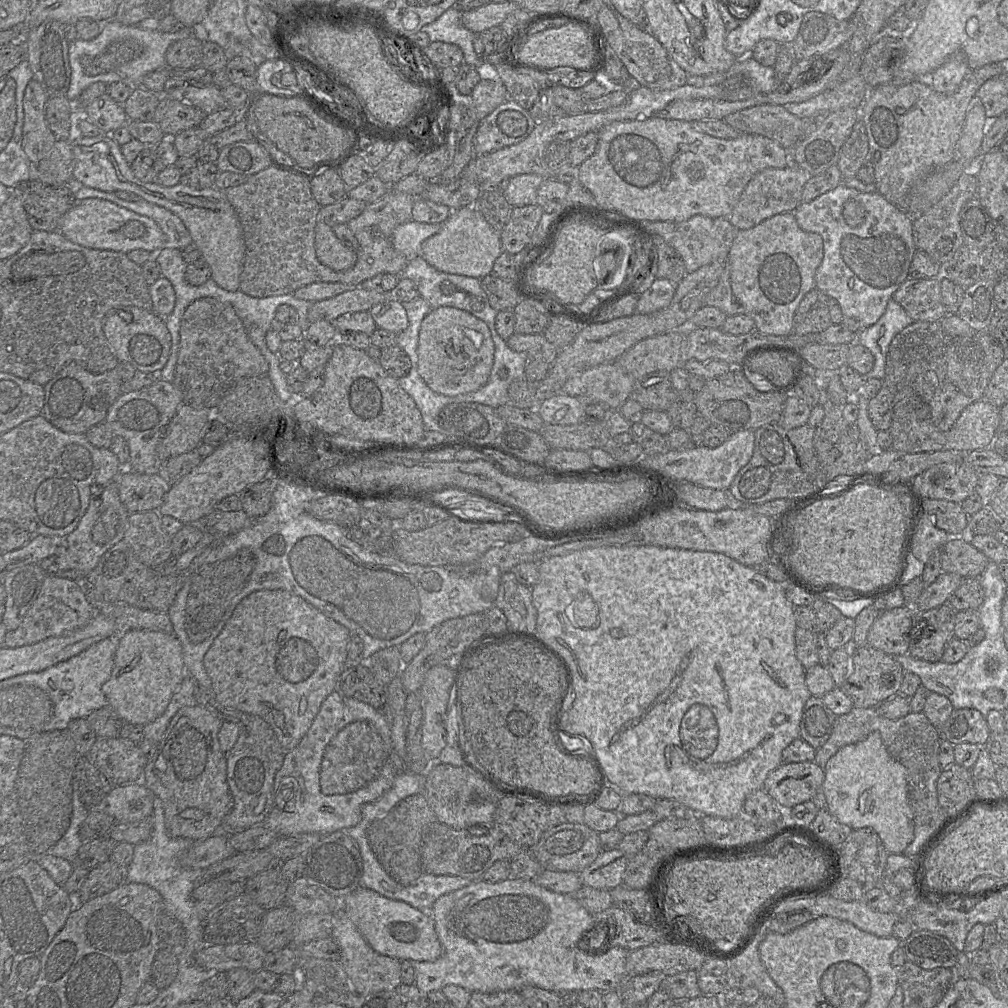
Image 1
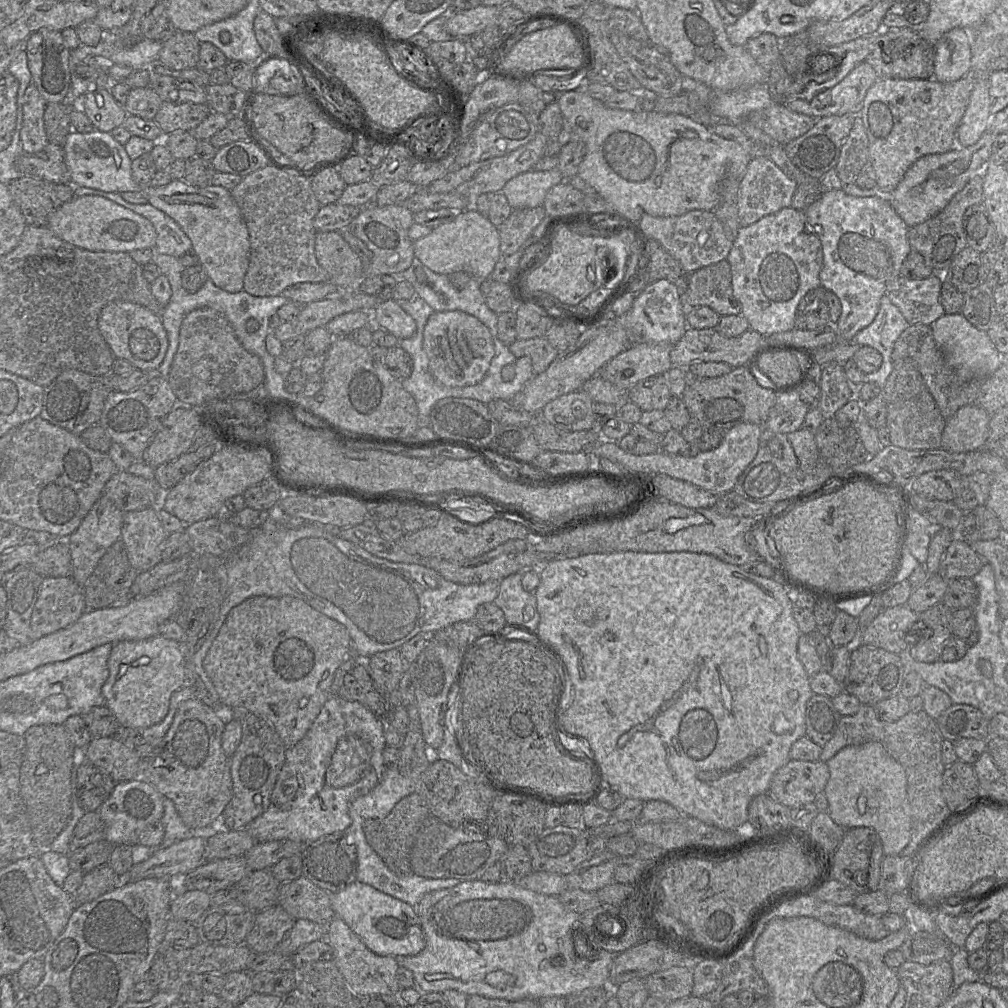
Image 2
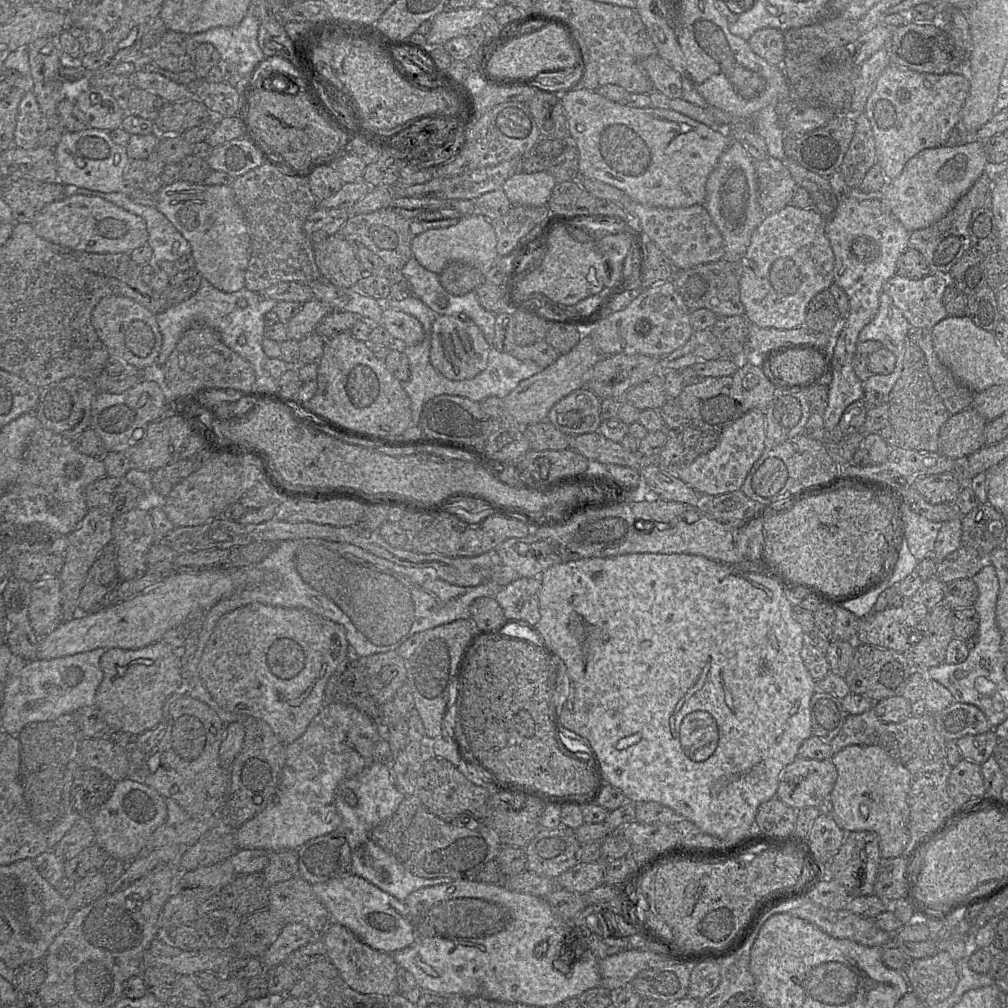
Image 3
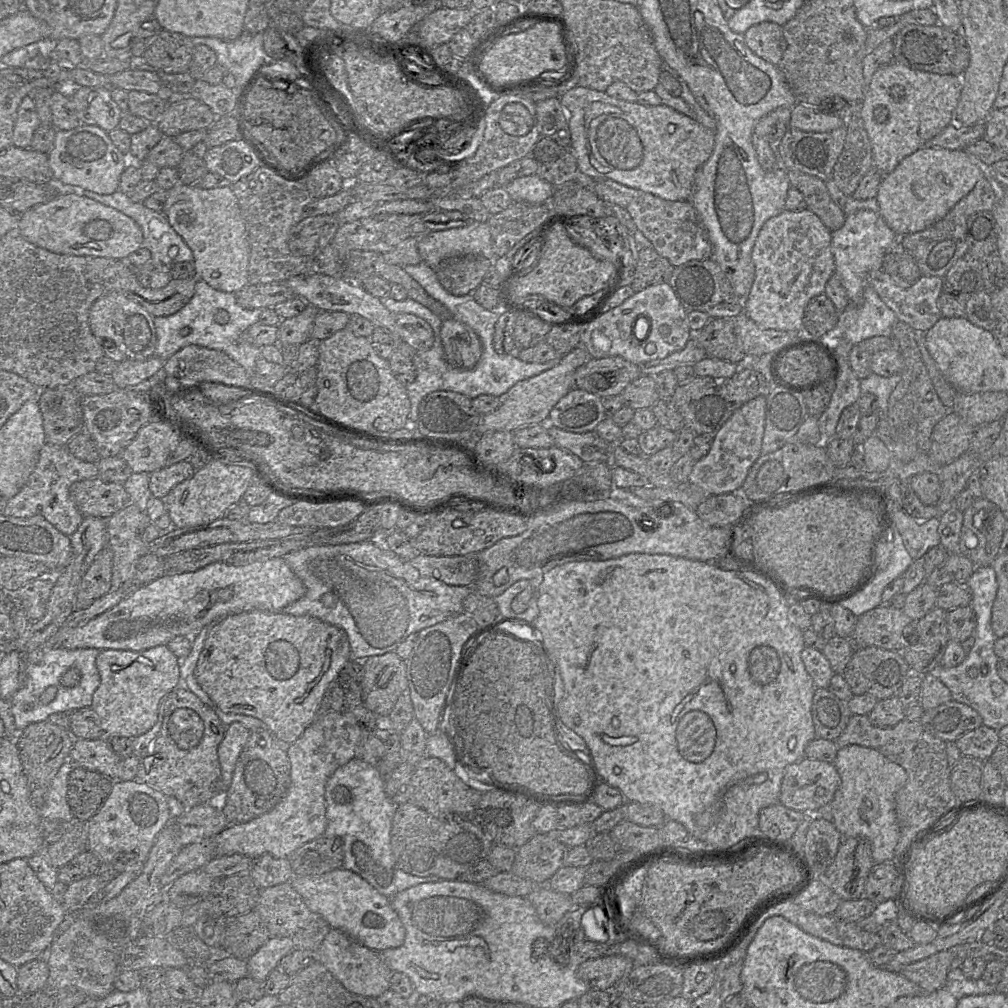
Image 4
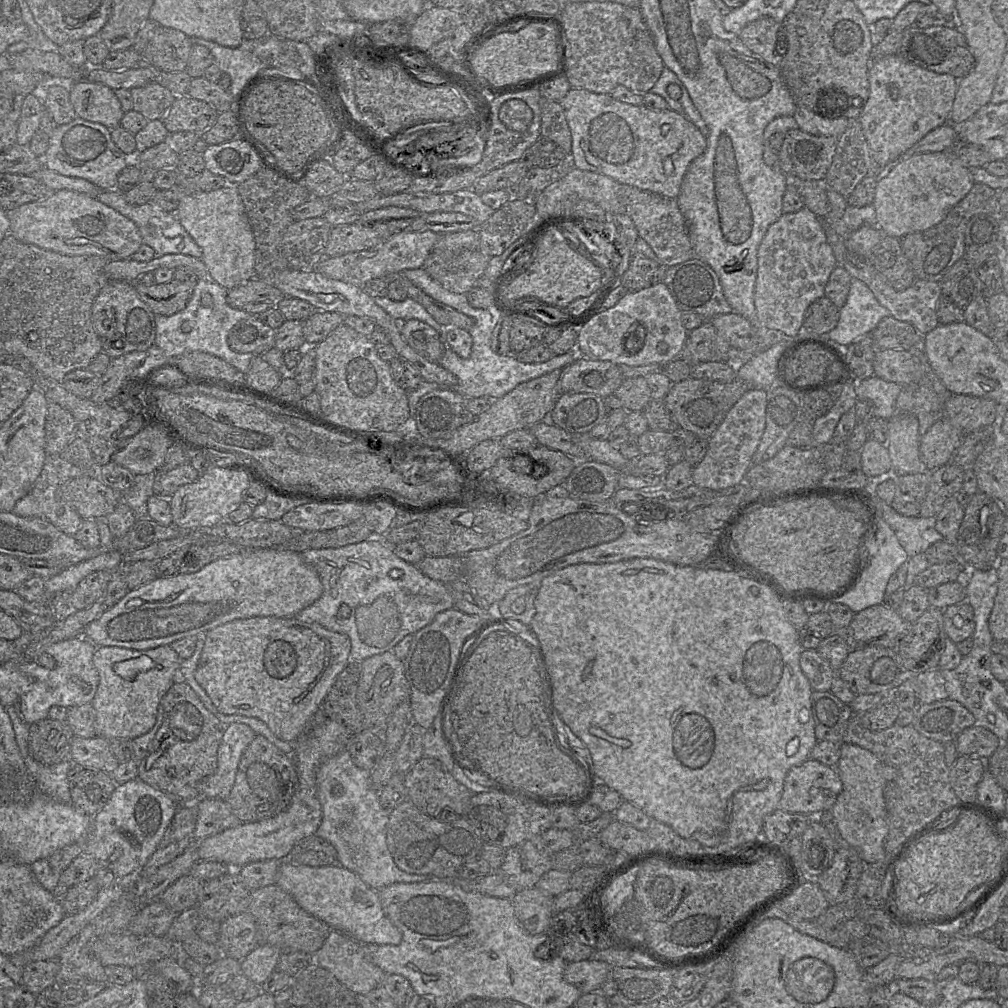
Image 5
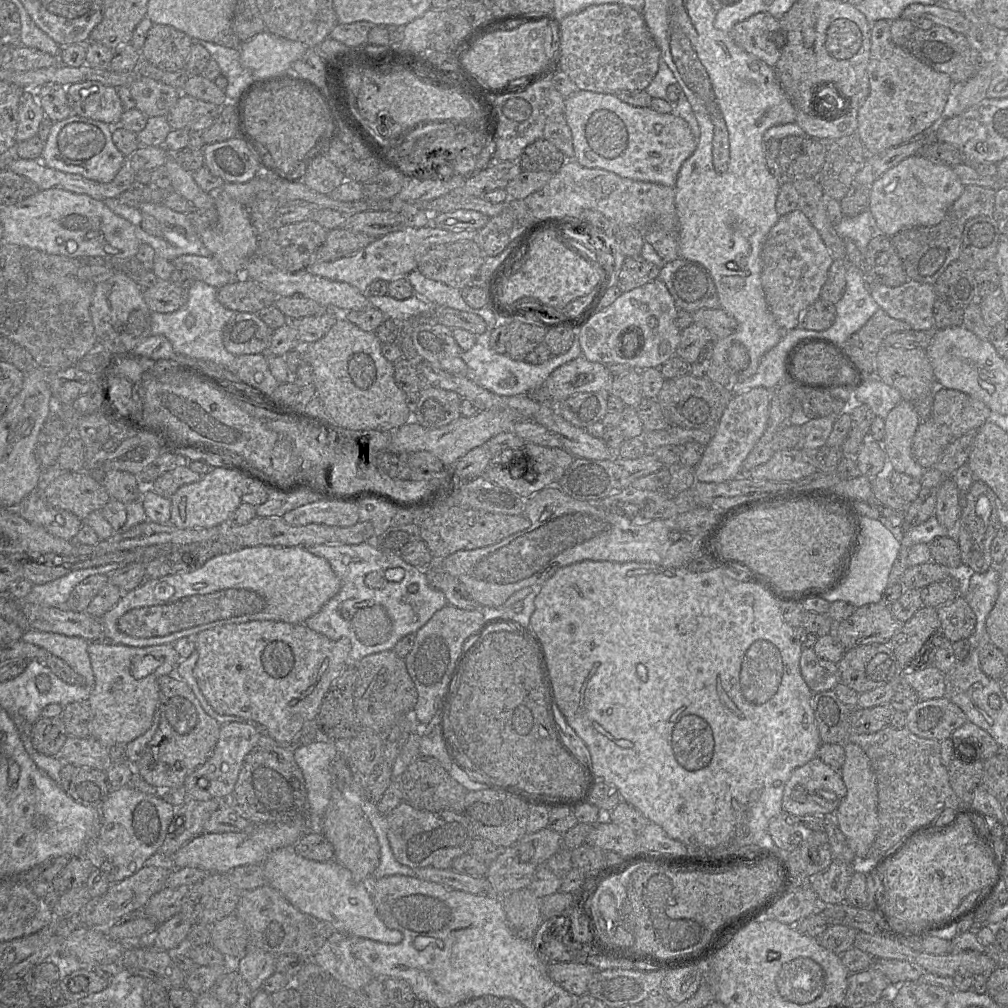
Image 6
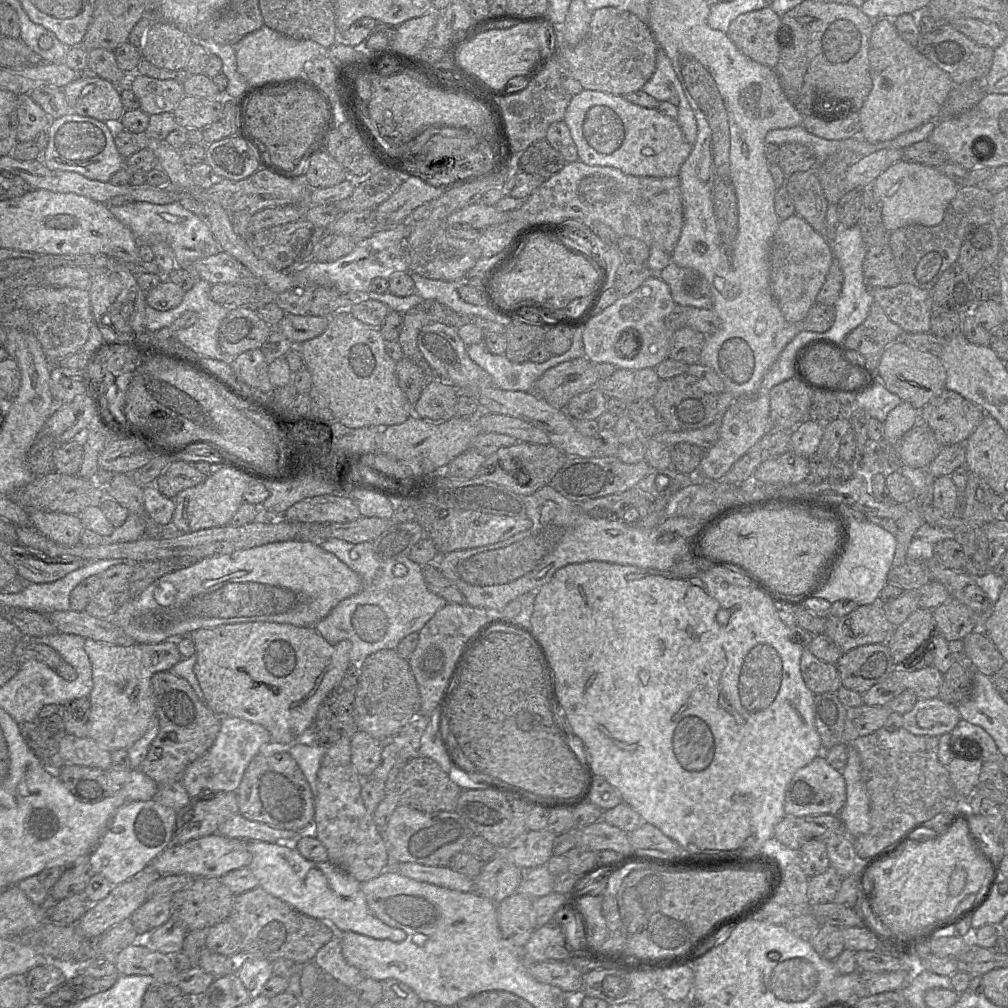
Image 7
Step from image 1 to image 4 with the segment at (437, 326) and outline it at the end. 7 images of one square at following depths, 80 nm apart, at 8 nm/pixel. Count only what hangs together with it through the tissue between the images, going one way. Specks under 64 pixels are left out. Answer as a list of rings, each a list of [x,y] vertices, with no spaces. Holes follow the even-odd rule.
[[[454,318],[442,321],[440,337],[446,362],[457,370],[473,369],[481,355],[482,344],[476,332]]]

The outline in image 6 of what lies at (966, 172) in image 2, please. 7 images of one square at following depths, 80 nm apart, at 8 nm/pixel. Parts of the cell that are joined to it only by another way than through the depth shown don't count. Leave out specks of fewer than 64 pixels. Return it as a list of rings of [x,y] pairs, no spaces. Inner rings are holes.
[[[915,154],[886,171],[870,188],[868,209],[875,219],[876,230],[892,237],[913,227],[939,224],[962,195],[965,186],[954,172],[953,166],[938,164]]]

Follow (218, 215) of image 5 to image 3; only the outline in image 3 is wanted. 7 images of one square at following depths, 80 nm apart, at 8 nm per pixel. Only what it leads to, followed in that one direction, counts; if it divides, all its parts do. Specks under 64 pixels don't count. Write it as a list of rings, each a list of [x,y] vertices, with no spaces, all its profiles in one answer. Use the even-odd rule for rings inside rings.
[[[184,180],[163,186],[158,192],[157,209],[190,243],[195,269],[215,288],[234,293],[245,288],[245,275],[251,256],[248,221],[232,187],[193,184]]]

